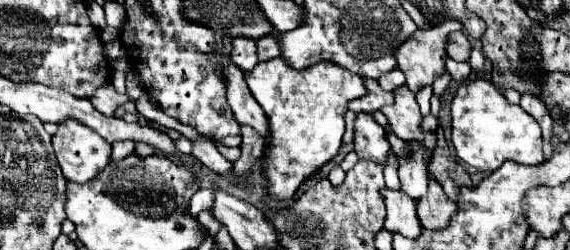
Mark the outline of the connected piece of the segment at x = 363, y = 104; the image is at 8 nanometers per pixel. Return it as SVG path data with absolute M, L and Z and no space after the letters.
M365 77L365 85L369 89L369 95L365 95L361 99L353 99L349 103L351 111L355 111L355 113L373 113L373 111L381 109L383 105L391 105L393 103L393 91L381 89L375 79L367 79Z

